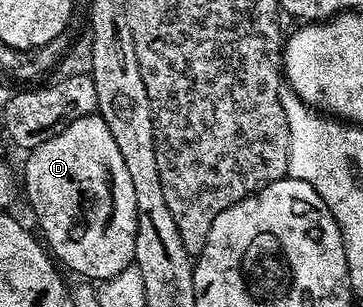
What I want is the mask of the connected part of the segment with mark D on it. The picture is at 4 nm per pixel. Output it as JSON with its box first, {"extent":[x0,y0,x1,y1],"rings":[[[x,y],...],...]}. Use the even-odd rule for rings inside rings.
{"extent":[25,113,136,280],"rings":[[[97,113],[90,114],[68,124],[56,136],[29,151],[25,158],[26,198],[34,209],[34,218],[42,229],[41,237],[49,253],[63,267],[66,265],[68,269],[75,270],[82,274],[78,276],[86,280],[105,280],[131,266],[136,240],[136,191],[132,188],[132,176],[128,176],[128,167],[120,156],[120,148],[116,148],[116,140],[112,140],[112,132],[108,132],[108,124],[104,124]],[[102,194],[104,198],[114,200],[114,206],[108,206],[110,202],[104,202],[104,212],[110,210],[110,218],[102,218]]]}

